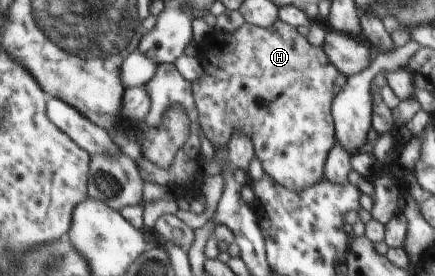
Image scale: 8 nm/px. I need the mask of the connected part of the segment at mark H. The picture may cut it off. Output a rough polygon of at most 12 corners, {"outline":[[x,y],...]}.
{"outline":[[281,20],[215,30],[192,82],[215,148],[325,179],[347,76]]}

